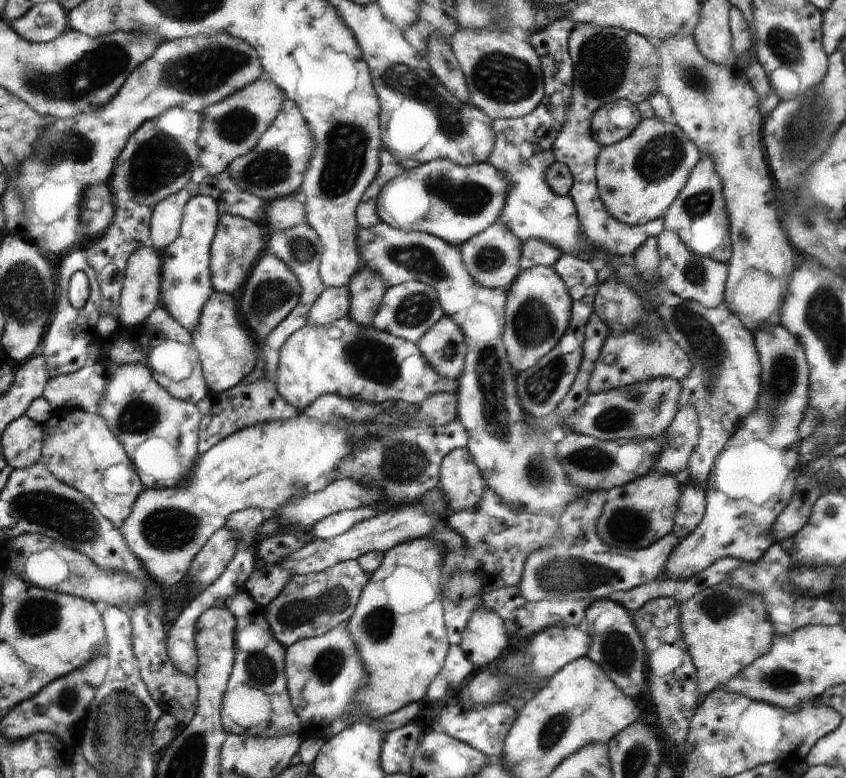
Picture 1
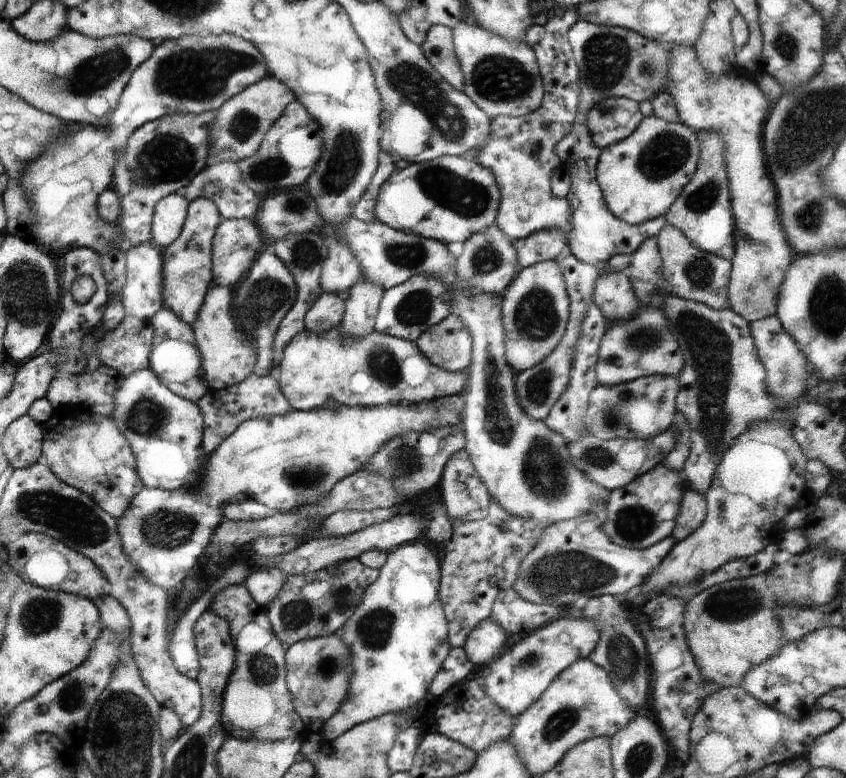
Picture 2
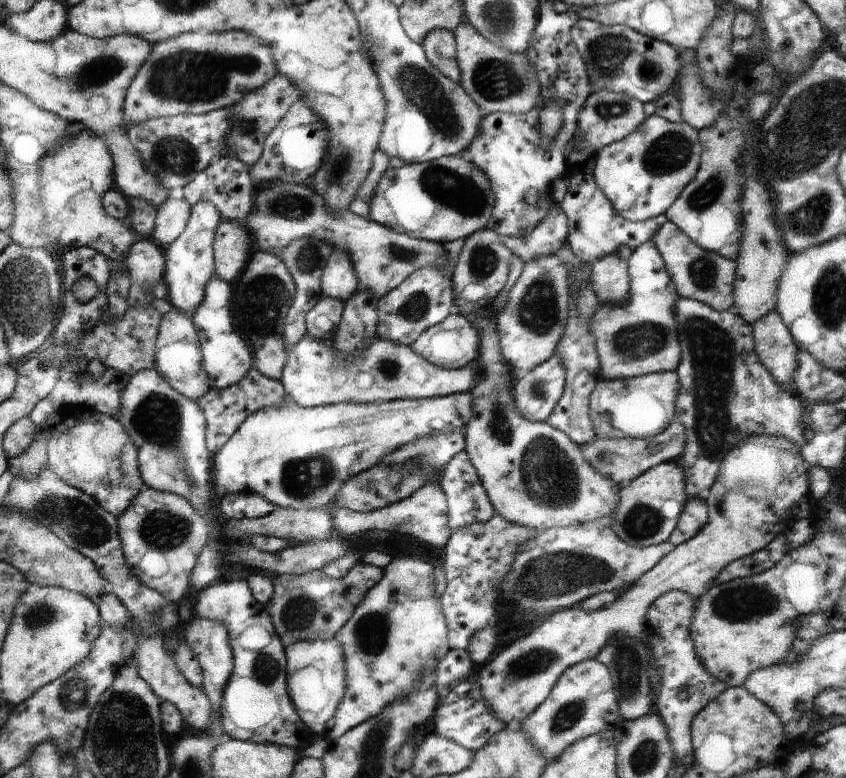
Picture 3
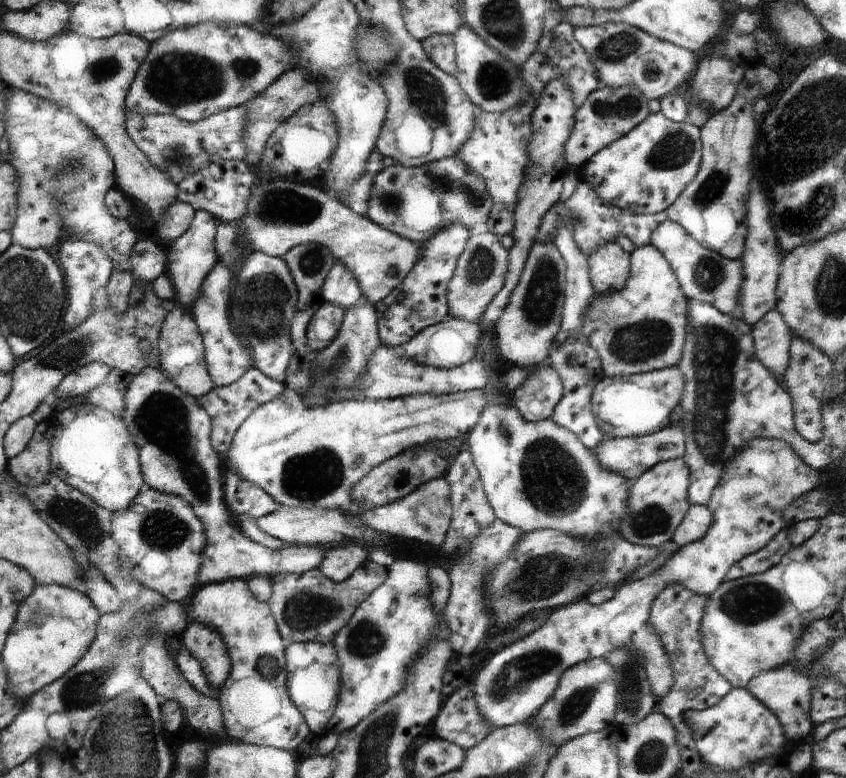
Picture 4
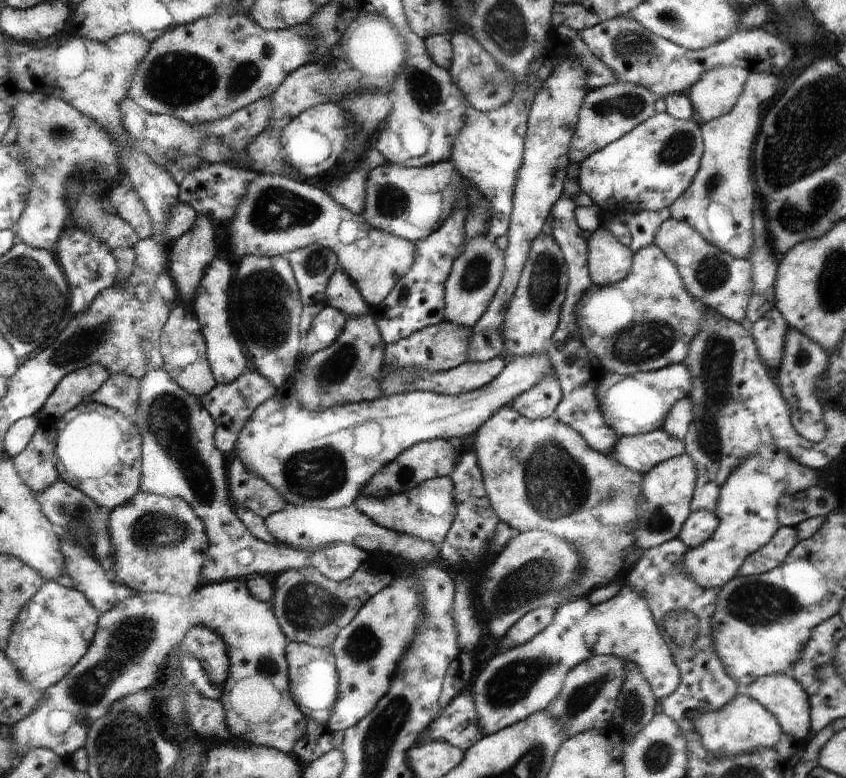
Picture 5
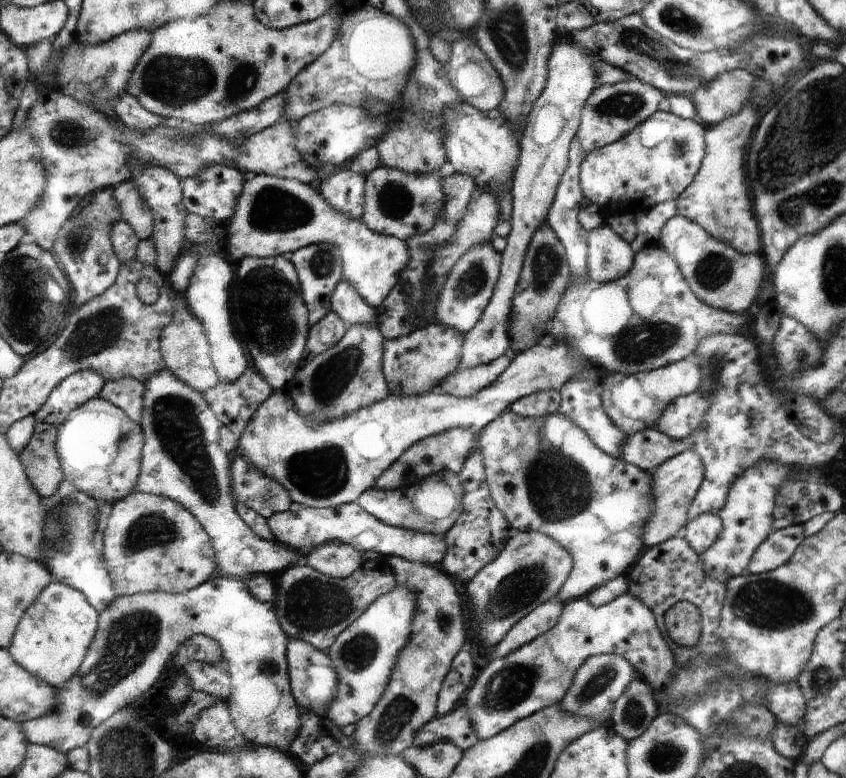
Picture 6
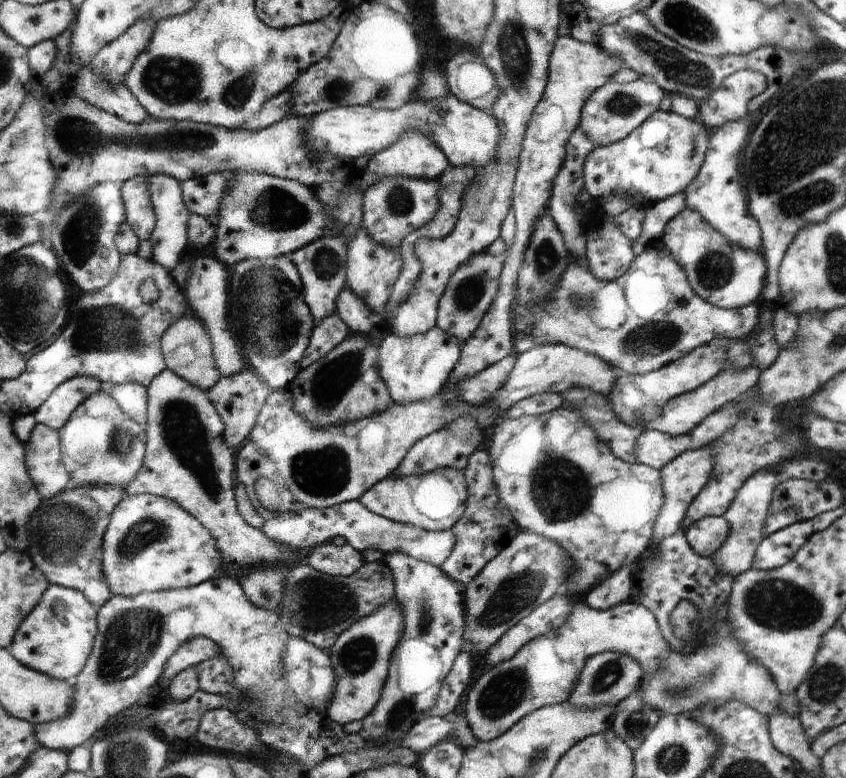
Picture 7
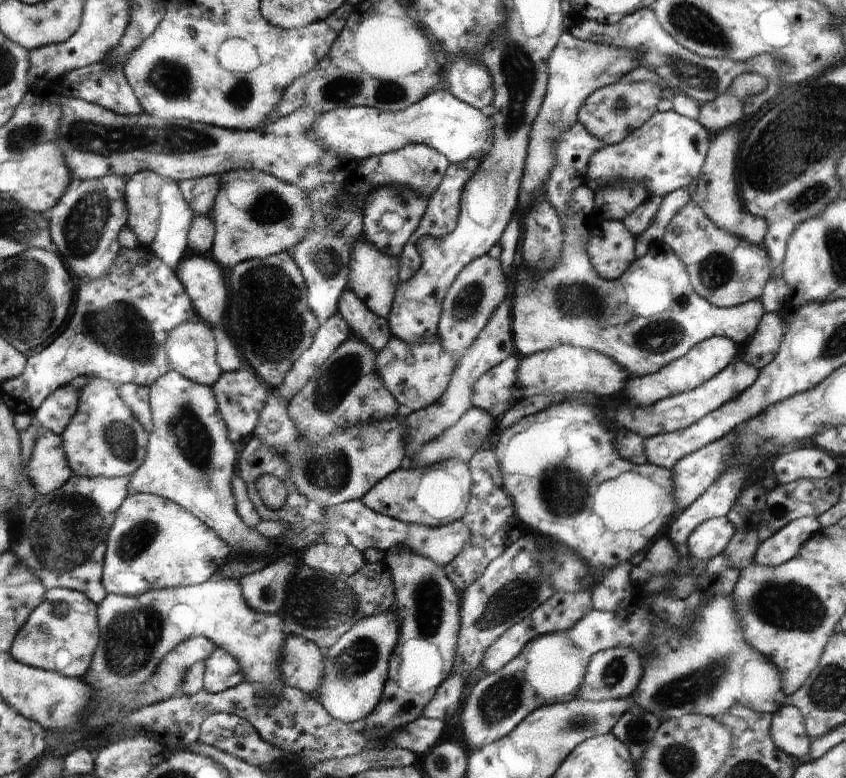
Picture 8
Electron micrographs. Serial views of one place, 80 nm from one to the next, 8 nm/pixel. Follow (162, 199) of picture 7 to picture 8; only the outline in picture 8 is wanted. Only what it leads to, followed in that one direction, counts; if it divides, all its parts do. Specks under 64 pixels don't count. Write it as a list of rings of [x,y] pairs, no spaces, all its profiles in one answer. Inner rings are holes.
[[[165,178],[157,199],[158,228],[150,247],[162,262],[174,270],[186,250],[186,236],[190,236],[188,228],[193,224],[194,214],[175,181]]]

